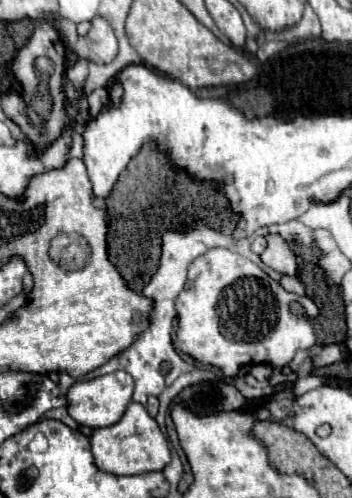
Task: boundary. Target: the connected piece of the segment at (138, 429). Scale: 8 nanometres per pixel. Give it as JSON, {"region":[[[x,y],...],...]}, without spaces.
{"region":[[[130,403],[118,423],[110,427],[94,429],[90,437],[90,445],[96,467],[114,475],[138,475],[148,471],[162,471],[170,463],[166,437],[162,435],[158,423],[148,415],[146,407],[140,403]]]}

